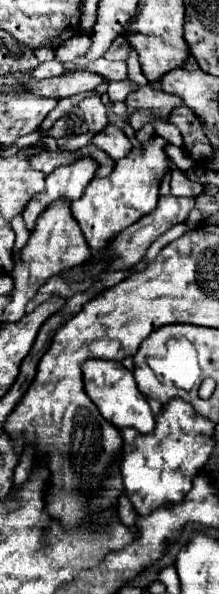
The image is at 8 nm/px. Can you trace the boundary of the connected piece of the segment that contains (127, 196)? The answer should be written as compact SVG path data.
M155 137L147 147L133 149L127 157L119 159L109 177L93 177L81 199L71 203L75 221L79 223L91 251L103 251L123 229L149 215L159 201L159 183L169 169L167 155L163 151L165 139Z

